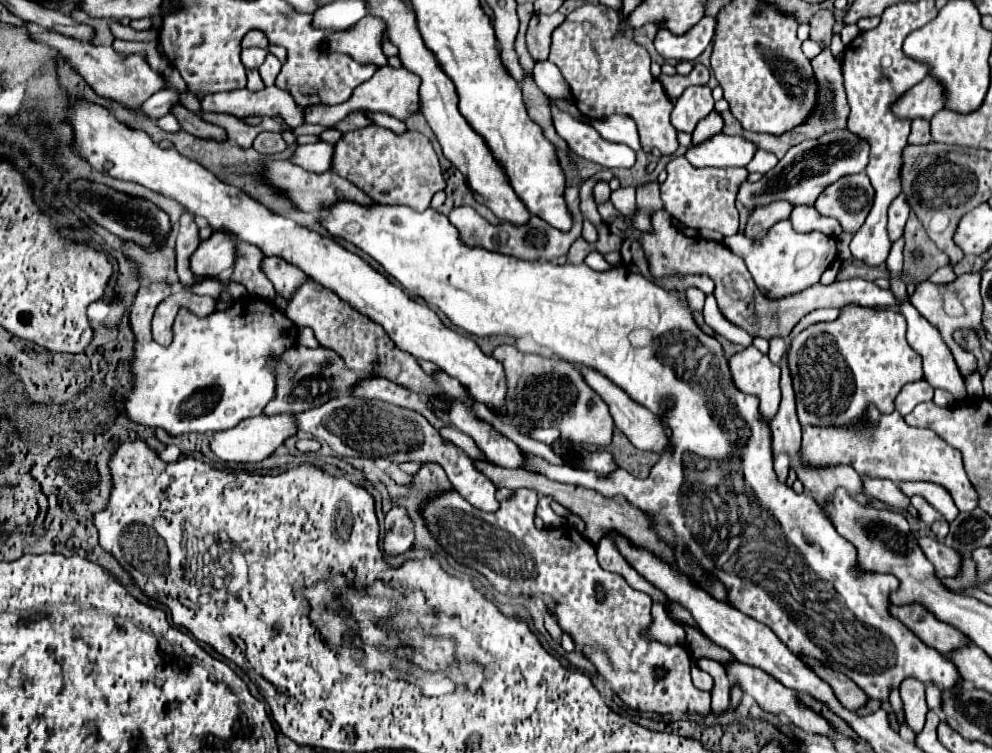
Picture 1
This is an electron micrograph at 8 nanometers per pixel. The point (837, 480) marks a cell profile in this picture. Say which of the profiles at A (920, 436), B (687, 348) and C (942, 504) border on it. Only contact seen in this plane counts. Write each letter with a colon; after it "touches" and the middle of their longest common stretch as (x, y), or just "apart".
A: touches (829, 465)
B: touches (814, 498)
C: apart

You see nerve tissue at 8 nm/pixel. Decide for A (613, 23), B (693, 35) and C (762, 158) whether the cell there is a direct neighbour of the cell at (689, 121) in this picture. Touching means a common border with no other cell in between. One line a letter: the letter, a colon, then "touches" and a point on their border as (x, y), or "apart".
A: touches (670, 119)
B: apart
C: apart

